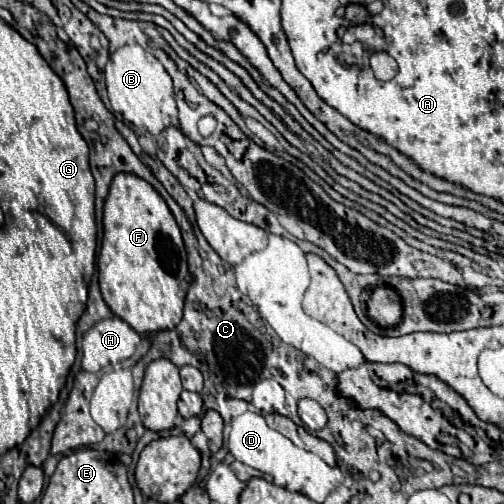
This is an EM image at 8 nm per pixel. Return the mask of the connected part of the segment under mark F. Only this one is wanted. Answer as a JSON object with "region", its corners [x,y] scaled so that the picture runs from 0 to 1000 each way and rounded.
{"region":[[[236,341],[220,357],[204,409],[204,476],[192,512],[192,536],[204,595],[224,615],[224,623],[240,627],[272,659],[300,663],[315,655],[339,655],[359,639],[363,599],[379,560],[359,456],[319,385],[272,345]]]}

